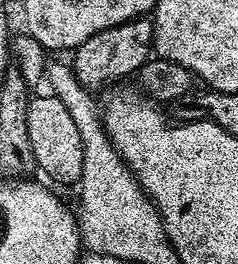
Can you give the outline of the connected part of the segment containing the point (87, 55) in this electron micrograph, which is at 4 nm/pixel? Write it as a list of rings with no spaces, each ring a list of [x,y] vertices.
[[[150,16],[135,17],[132,21],[126,21],[120,25],[109,27],[105,31],[97,31],[85,43],[81,43],[74,50],[73,68],[75,78],[86,89],[98,91],[102,85],[114,86],[122,77],[134,78],[146,61],[152,60],[153,46],[155,43],[155,22]]]

